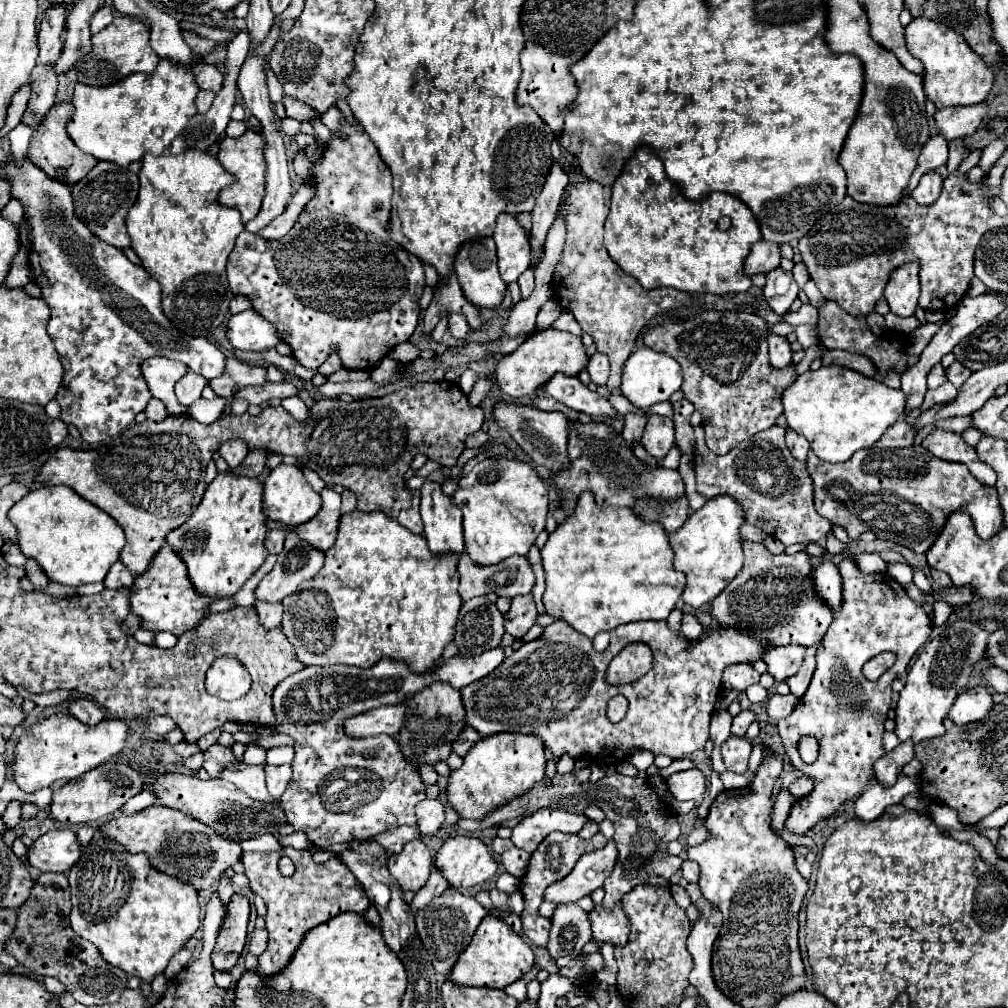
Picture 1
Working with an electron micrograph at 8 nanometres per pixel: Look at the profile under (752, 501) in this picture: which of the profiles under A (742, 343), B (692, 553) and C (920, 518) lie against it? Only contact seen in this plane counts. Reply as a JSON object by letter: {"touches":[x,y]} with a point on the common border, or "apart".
{"A":{"touches":[735,446]},"B":{"touches":[735,499]},"C":{"touches":[813,498]}}

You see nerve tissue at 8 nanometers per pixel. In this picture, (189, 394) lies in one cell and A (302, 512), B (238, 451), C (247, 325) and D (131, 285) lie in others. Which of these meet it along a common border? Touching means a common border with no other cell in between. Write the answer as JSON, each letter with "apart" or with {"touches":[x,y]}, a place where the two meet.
{"A":"apart","B":"apart","C":"apart","D":{"touches":[198,373]}}

